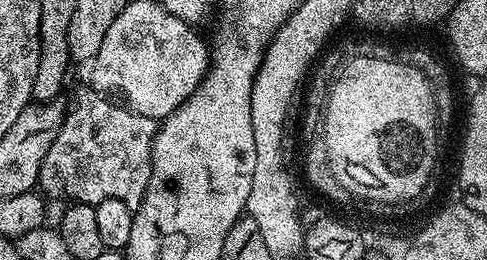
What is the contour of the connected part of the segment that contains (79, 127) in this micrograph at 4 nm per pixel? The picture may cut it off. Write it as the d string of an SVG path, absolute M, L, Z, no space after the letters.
M81 90L74 96L73 103L64 111L61 131L55 136L51 148L47 148L47 156L43 156L41 170L37 173L37 186L42 195L52 199L66 194L70 203L85 202L89 206L98 206L103 200L123 200L123 204L134 212L140 208L151 180L153 138L157 135L159 122L148 113L120 105L116 106L111 99L93 90Z

